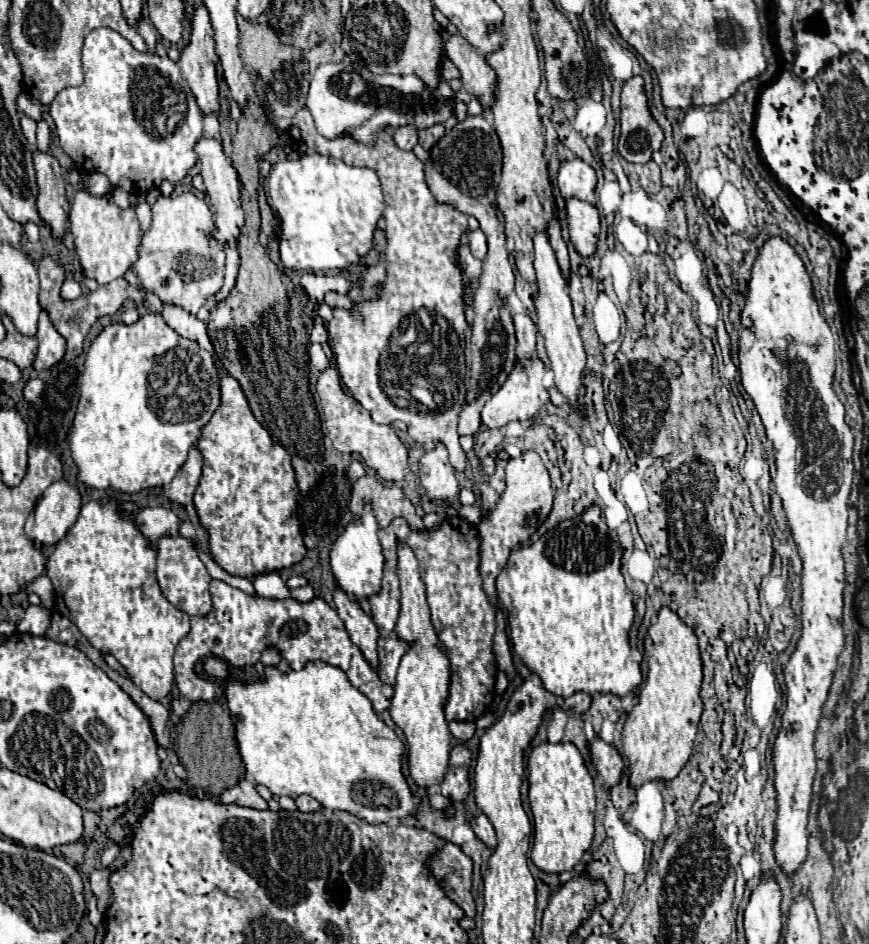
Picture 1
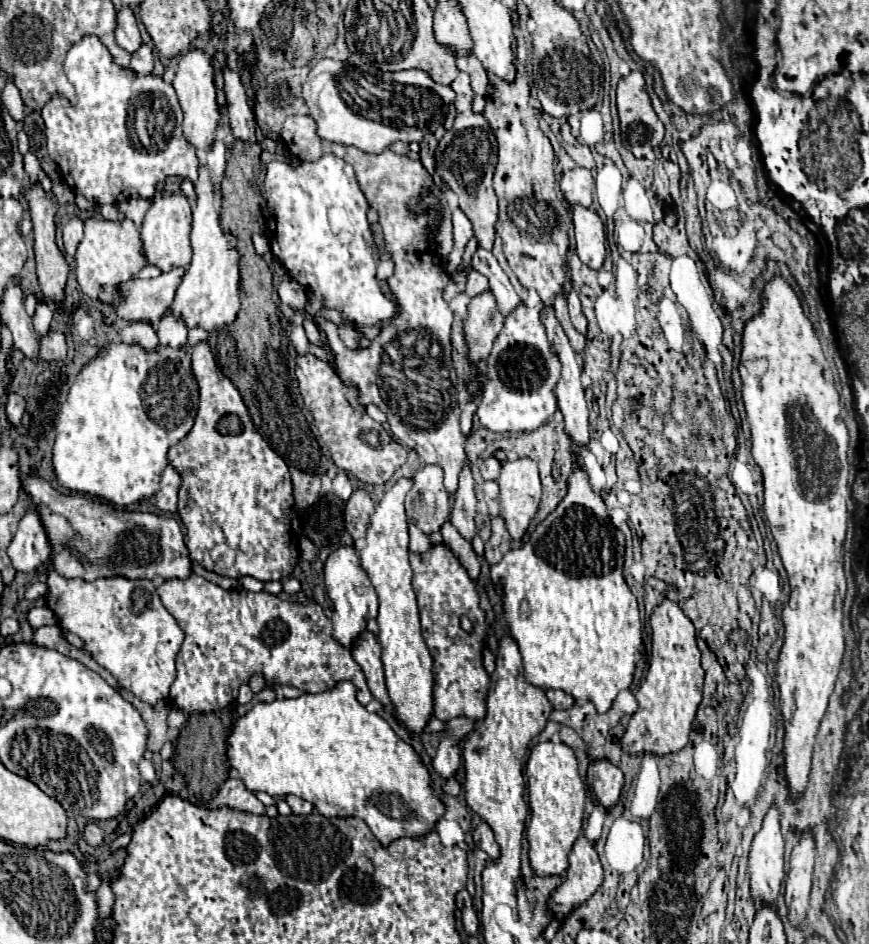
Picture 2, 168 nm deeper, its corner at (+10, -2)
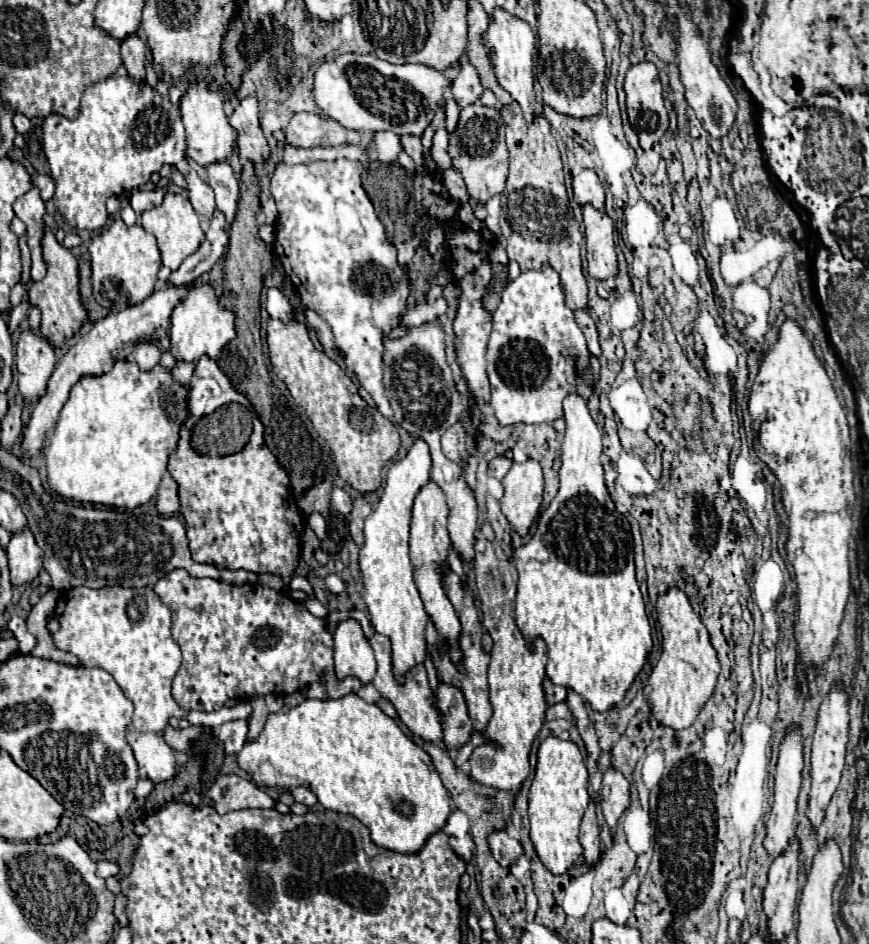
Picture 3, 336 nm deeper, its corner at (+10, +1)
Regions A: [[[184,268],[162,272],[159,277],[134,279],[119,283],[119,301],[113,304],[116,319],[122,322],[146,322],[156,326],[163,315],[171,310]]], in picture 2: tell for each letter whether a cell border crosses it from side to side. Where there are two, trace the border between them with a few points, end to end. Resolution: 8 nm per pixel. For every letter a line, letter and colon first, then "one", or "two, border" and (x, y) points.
A: one

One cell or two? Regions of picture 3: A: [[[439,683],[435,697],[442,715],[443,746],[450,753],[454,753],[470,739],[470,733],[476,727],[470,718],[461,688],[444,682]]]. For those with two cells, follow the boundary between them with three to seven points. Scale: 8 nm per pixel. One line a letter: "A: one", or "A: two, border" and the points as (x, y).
A: one

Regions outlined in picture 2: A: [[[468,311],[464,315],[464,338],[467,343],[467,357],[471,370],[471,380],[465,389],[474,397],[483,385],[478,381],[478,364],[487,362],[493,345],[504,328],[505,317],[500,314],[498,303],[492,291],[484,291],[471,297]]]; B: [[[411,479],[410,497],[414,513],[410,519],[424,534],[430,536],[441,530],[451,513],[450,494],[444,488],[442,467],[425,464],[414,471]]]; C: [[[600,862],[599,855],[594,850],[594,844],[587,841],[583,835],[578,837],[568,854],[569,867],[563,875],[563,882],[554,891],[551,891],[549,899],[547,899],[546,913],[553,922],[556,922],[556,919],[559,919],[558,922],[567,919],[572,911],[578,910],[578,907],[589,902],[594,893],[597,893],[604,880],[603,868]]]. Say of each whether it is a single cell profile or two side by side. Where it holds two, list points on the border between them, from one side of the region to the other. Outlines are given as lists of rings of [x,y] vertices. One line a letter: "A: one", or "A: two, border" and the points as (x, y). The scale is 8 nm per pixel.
A: one
B: one
C: one

